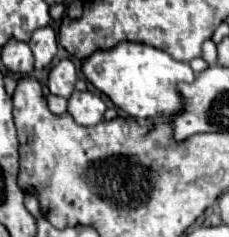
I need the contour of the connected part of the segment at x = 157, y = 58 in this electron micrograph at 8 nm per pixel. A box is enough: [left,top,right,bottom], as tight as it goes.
[81,42,195,118]

